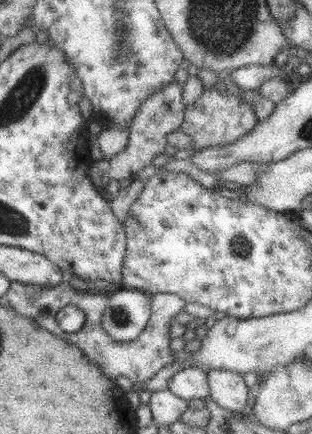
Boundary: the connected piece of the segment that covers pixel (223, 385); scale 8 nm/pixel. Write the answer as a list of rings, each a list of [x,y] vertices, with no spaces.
[[[212,369],[208,373],[211,398],[218,406],[234,413],[247,410],[248,391],[240,374],[226,369]]]

